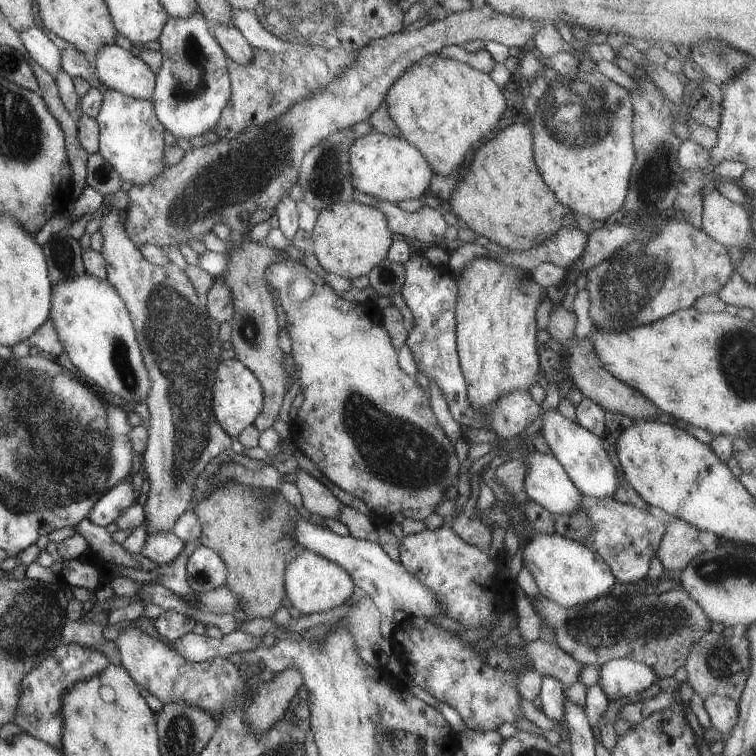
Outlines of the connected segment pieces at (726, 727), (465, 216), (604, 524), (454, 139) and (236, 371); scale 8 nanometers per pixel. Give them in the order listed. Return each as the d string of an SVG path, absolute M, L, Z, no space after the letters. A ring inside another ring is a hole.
M714 693L705 698L705 707L710 716L712 727L728 736L738 722L739 702Z
M530 122L512 125L496 133L490 142L478 149L470 168L465 169L464 176L458 180L450 199L447 200L464 227L472 228L476 235L484 236L512 252L526 252L530 248L536 248L546 238L554 236L554 232L566 226L574 227L576 224L575 212L564 206L544 182L536 166L532 144Z
M584 494L578 512L552 514L552 520L555 523L554 533L584 544L592 552L598 553L620 583L638 582L646 578L650 560L658 552L668 523L661 513L644 512L632 504L619 503L612 497L594 498Z
M430 54L418 60L390 86L385 96L386 110L398 126L402 137L422 152L433 173L438 176L452 176L452 173L464 164L466 154L482 138L493 134L494 126L506 110L506 98L501 89L488 73L482 73L461 61Z
M237 358L220 362L213 388L213 411L222 430L236 438L247 426L253 425L263 407L263 388L254 372Z

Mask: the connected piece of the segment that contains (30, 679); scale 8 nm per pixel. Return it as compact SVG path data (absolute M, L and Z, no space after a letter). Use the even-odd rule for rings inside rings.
M76 643L59 644L22 679L21 700L13 722L18 724L24 733L37 737L46 744L50 743L62 751L62 696L78 681L102 672L108 665L108 657L97 648Z

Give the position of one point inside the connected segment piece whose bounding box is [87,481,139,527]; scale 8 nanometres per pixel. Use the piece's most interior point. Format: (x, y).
(120, 497)

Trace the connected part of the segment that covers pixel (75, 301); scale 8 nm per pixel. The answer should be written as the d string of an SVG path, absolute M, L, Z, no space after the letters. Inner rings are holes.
M82 272L82 276L70 276L51 287L49 316L62 348L80 370L84 381L92 382L102 392L116 394L128 404L144 403L150 394L150 376L129 310L114 286L108 280Z

